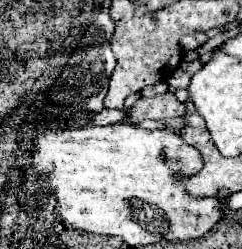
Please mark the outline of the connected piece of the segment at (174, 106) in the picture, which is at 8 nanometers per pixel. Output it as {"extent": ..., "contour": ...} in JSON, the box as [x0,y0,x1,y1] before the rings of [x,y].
{"extent":[127,92,185,124],"contour":[[[165,92],[153,98],[141,98],[129,112],[127,122],[137,124],[143,120],[169,120],[185,116],[185,104],[181,104],[173,92]]]}

